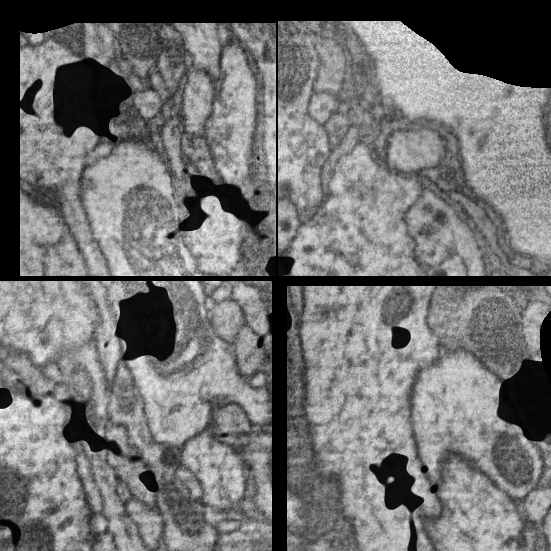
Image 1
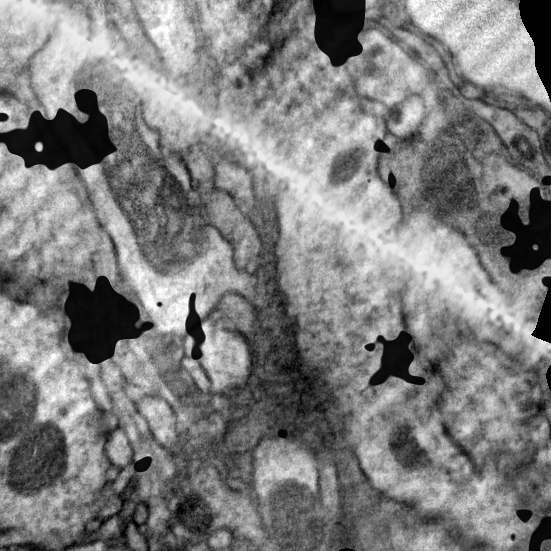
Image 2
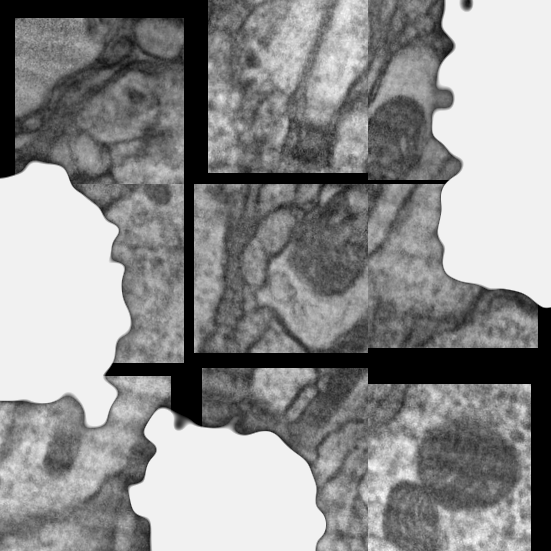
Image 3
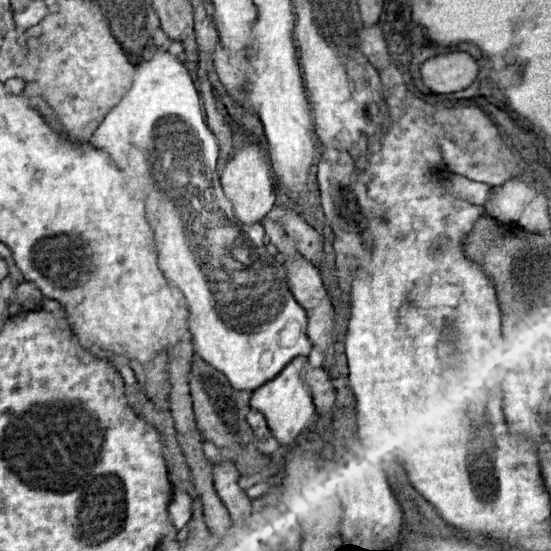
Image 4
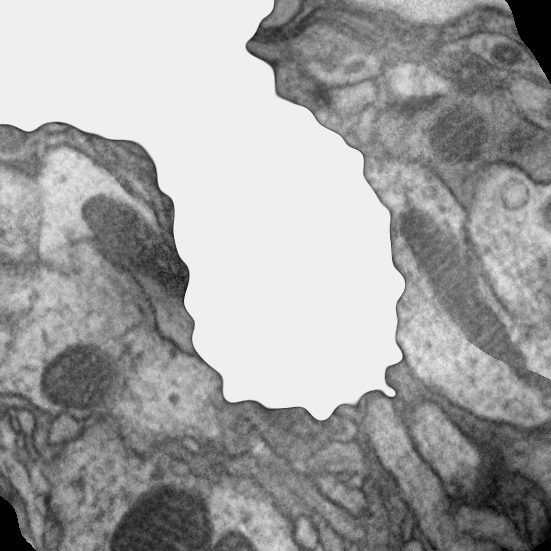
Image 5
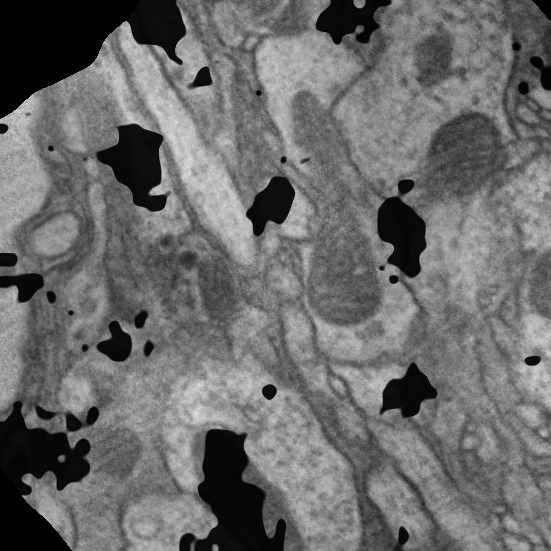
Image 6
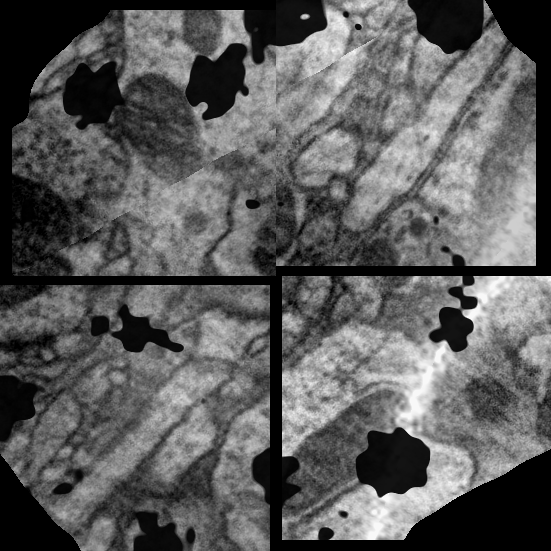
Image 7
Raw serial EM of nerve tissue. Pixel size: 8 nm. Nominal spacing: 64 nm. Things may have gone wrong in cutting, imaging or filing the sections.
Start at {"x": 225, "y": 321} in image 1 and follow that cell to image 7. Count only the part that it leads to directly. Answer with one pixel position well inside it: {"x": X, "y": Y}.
{"x": 313, "y": 291}

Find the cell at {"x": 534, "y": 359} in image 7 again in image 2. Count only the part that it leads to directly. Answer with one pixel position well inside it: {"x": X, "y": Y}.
{"x": 403, "y": 121}

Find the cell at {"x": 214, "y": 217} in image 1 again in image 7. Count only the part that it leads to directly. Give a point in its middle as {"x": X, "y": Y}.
{"x": 335, "y": 153}

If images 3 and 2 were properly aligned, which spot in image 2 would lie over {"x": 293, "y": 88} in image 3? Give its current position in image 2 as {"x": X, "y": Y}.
{"x": 219, "y": 60}

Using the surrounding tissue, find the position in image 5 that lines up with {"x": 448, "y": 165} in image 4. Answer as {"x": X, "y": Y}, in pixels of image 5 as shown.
{"x": 326, "y": 84}

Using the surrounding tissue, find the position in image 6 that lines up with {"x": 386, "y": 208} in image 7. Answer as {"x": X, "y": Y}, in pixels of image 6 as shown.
{"x": 221, "y": 248}

